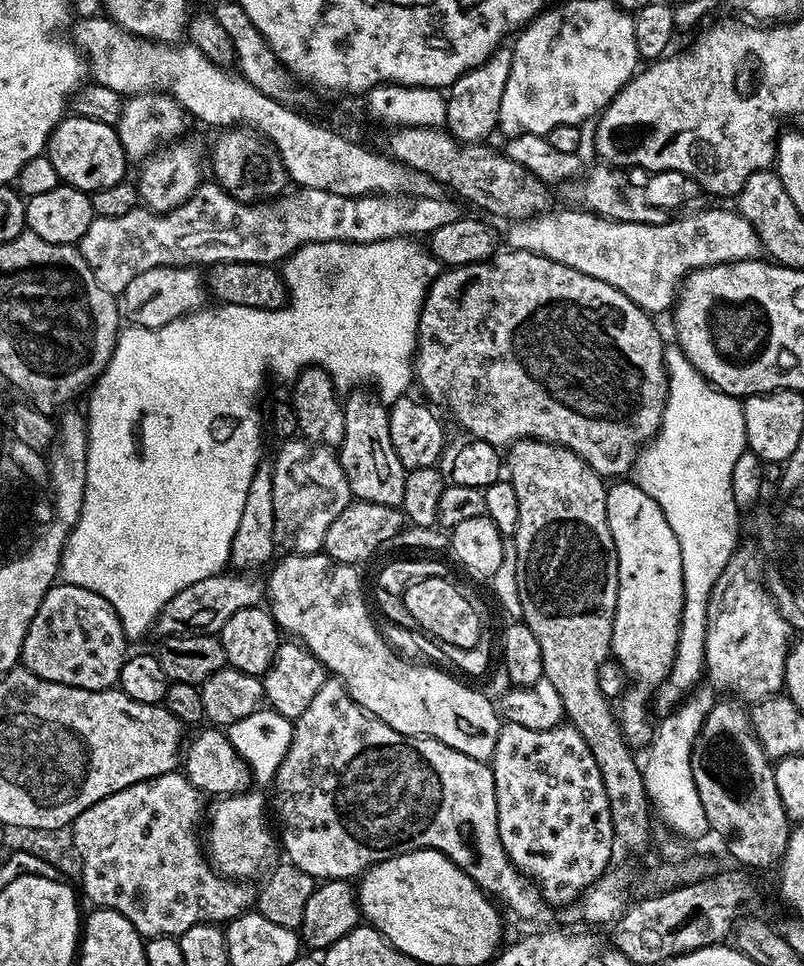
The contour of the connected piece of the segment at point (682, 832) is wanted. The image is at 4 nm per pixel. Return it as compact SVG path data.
M707 682L697 684L669 716L663 717L660 724L655 725L654 735L647 749L648 761L643 761L642 764L644 785L659 823L688 842L693 842L699 836L709 835L710 832L706 810L702 810L702 798L698 798L698 786L694 786L692 747L698 738L700 727L704 725L705 718L716 703L717 689Z

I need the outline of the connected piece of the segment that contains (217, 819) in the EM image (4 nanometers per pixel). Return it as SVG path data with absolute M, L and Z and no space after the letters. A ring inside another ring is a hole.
M255 790L237 792L213 804L216 805L211 805L206 816L206 855L212 867L229 880L248 882L253 879L251 876L259 877L273 863L272 840L274 844L274 832L268 829L268 816L264 813L263 794Z

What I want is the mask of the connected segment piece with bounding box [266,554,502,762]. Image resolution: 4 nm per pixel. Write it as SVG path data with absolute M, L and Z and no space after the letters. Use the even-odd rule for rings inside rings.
M284 554L271 565L272 573L266 576L266 607L276 619L281 633L305 644L322 662L335 679L344 683L350 698L358 702L371 716L377 716L390 730L407 736L425 736L442 742L475 760L491 761L494 746L498 746L498 734L502 723L497 705L492 704L476 688L467 688L463 679L455 680L451 671L431 668L423 662L405 659L387 643L377 621L372 621L368 604L364 601L364 588L355 567L343 564L323 554L302 556Z

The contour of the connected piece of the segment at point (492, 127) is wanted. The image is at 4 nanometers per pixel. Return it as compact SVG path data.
M508 46L497 48L486 62L482 62L474 70L462 74L447 89L448 105L443 105L446 131L461 144L479 144L487 141L488 135L497 131L502 106L502 90L506 90L506 78L510 78L512 65L512 49Z

